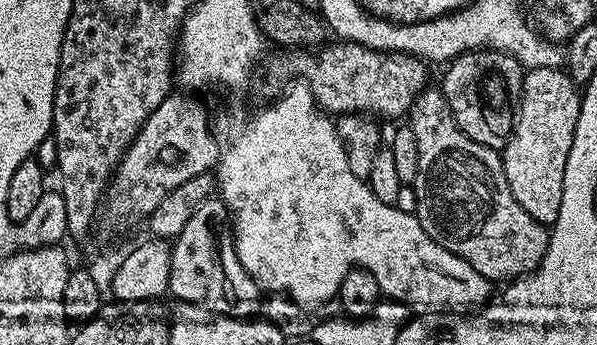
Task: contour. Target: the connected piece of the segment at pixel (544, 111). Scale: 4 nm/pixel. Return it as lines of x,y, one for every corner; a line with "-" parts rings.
564,68
525,71
520,107
516,110
516,125
507,146
502,149
510,194
514,194
518,206
522,206
530,218
545,226
552,226
565,211
562,186
566,178
566,158
570,158
570,146
574,146
581,95
581,89

